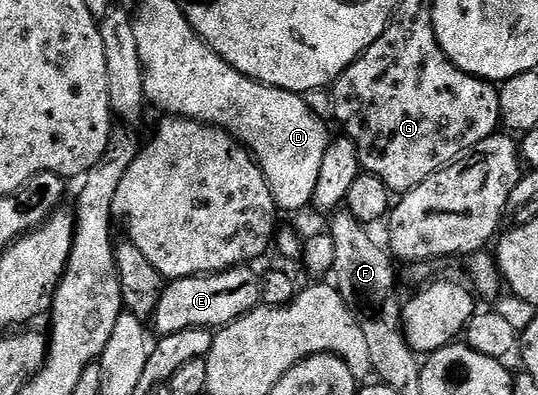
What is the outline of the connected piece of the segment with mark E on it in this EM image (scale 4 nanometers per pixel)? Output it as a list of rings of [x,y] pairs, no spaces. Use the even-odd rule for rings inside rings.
[[[240,266],[224,272],[215,272],[211,276],[190,276],[180,280],[172,280],[161,294],[153,317],[153,328],[159,336],[177,334],[186,328],[209,328],[218,330],[229,325],[251,312],[260,303],[260,273],[254,272],[254,267]]]

